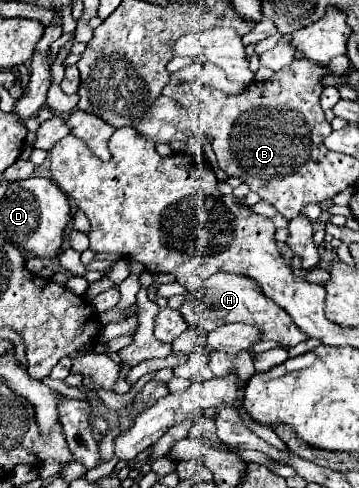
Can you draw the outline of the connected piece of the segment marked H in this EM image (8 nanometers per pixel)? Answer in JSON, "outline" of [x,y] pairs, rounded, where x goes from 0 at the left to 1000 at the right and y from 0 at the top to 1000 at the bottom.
{"outline":[[[610,557],[588,570],[577,570],[549,598],[521,602],[499,639],[510,643],[510,652],[521,656],[526,668],[560,672],[560,676],[593,676],[621,660],[632,660],[632,664],[638,660],[677,660],[677,664],[710,668],[733,684],[727,697],[760,697],[760,701],[799,709],[799,713],[855,697],[855,684],[844,684],[822,668],[816,652],[772,619],[744,611],[710,574],[671,566],[671,561]]]}

